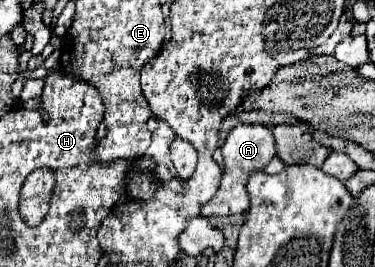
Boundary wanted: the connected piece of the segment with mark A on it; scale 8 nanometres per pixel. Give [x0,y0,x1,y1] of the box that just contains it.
[201,124,277,216]

